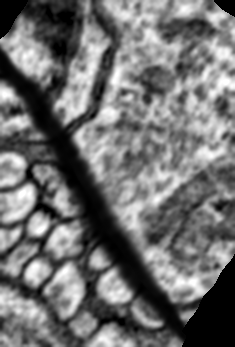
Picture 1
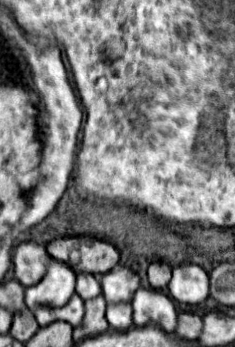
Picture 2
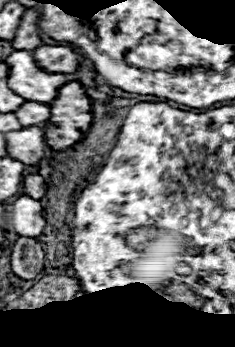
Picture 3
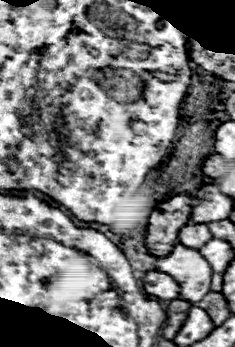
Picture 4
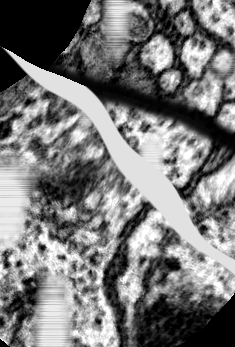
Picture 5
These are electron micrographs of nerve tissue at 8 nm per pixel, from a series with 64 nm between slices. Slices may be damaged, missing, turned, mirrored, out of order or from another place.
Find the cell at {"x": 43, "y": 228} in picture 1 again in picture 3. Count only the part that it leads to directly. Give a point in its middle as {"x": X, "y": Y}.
{"x": 31, "y": 113}

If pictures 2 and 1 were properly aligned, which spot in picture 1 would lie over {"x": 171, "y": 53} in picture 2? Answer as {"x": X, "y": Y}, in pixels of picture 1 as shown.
{"x": 200, "y": 127}

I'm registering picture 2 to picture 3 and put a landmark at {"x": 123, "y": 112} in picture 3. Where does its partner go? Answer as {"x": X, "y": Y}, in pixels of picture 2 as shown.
{"x": 83, "y": 205}

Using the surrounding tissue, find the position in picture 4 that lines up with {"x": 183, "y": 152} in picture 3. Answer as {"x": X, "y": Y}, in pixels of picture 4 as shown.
{"x": 63, "y": 157}

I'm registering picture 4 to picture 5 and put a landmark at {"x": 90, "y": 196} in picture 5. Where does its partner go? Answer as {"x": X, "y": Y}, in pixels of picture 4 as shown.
{"x": 60, "y": 148}

